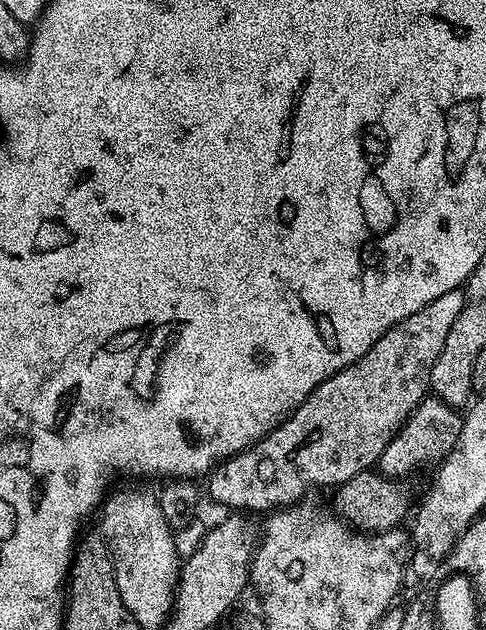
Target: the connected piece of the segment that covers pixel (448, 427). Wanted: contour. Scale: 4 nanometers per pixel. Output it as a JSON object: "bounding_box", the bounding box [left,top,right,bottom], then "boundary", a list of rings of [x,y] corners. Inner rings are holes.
{"bounding_box":[379,397,463,477],"boundary":[[[427,397],[416,409],[413,415],[395,433],[395,437],[383,449],[379,460],[379,471],[382,475],[402,477],[416,467],[425,467],[428,463],[440,464],[441,460],[457,446],[457,438],[461,432],[463,415],[458,408],[447,405],[436,397]]]}

